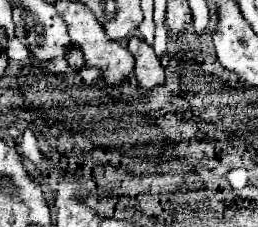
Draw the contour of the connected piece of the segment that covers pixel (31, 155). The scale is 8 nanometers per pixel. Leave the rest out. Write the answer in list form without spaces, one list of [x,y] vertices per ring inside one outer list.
[[[27,129],[27,131],[23,133],[23,137],[21,137],[21,151],[23,151],[23,155],[25,155],[31,163],[43,161],[41,151],[37,149],[37,137],[33,135],[31,129]]]

